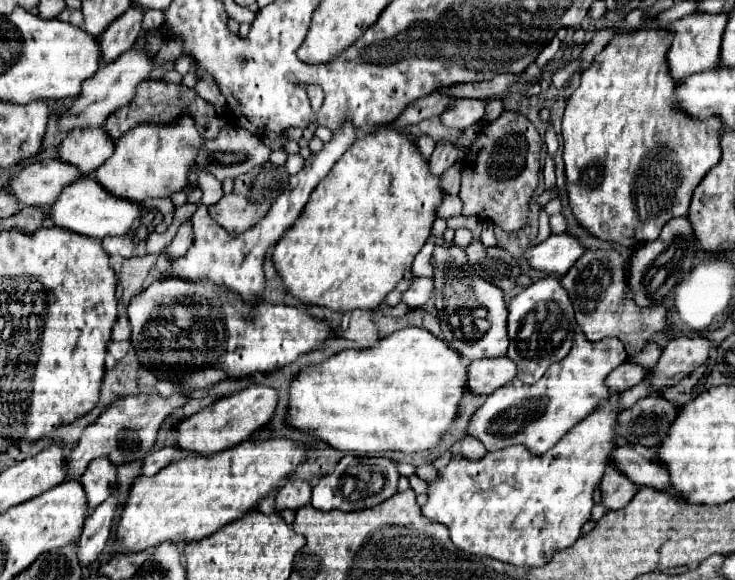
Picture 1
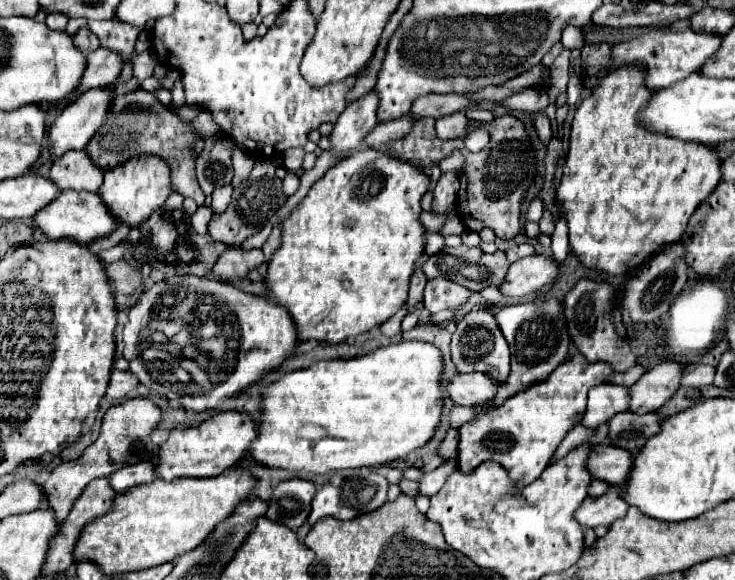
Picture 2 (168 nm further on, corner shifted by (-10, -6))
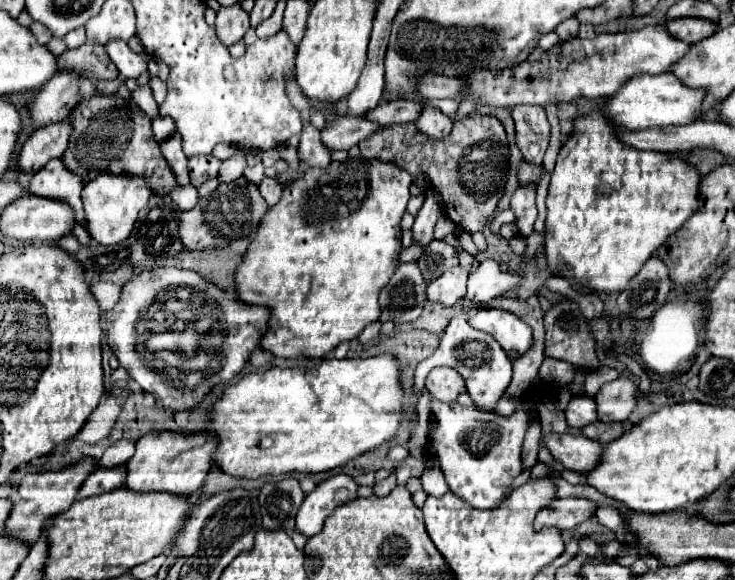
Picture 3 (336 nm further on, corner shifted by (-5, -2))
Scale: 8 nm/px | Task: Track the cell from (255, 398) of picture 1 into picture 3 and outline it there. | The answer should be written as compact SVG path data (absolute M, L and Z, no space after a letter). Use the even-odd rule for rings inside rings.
M151 431L137 441L135 455L127 461L127 487L133 491L169 491L191 495L197 493L211 469L217 449L215 433L175 433Z

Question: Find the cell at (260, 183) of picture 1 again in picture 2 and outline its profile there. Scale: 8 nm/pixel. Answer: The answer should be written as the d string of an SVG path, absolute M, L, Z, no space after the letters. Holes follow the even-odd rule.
M258 159L252 173L248 175L242 185L238 185L232 193L232 201L226 207L224 213L212 215L208 223L208 235L212 241L224 243L224 245L240 245L246 237L256 235L276 213L276 203L282 197L282 181L274 175L276 165L268 159Z

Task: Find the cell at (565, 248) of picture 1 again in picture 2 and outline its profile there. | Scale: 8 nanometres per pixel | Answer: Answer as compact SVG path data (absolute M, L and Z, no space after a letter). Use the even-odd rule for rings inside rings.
M532 255L524 257L510 265L504 283L498 287L498 291L504 297L524 297L532 291L538 291L542 285L548 285L556 279L560 273L554 259L544 255Z

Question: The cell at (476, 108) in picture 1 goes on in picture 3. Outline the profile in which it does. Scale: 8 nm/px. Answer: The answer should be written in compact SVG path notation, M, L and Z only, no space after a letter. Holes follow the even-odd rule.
M427 107L427 109L423 109L423 113L415 121L415 125L419 131L427 133L431 139L445 139L453 129L453 119L437 107Z

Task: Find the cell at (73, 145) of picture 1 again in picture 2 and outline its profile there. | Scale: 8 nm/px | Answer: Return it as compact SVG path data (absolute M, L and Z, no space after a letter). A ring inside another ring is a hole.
M68 151L54 161L50 169L50 179L58 189L90 191L96 193L102 185L102 169L92 165L88 155L82 151Z

